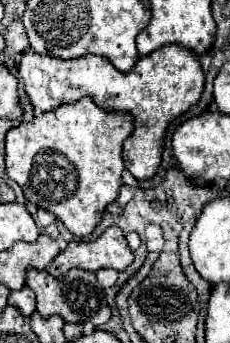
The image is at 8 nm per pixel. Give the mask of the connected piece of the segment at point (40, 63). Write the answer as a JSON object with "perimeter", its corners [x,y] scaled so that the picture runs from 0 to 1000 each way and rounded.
{"perimeter":[[[730,128],[661,157],[609,169],[565,210],[504,204],[478,175],[443,163],[357,163],[322,175],[261,175],[104,152],[78,187],[78,216],[104,233],[104,262],[148,321],[235,321],[261,303],[391,280],[452,321],[548,321],[583,338],[583,379],[539,414],[539,484],[591,525],[643,525],[678,507],[704,466],[713,385],[730,362],[800,332],[870,292],[887,262],[887,210],[861,157],[783,128]]]}

